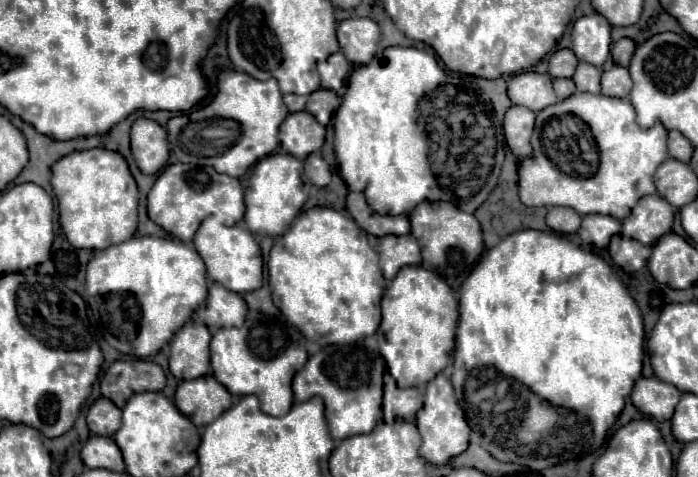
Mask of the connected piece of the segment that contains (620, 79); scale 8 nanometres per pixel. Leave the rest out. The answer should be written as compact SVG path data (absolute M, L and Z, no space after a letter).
M612 66L610 70L604 70L602 74L602 94L604 96L626 100L630 94L630 88L632 88L632 80L628 74L628 68Z

